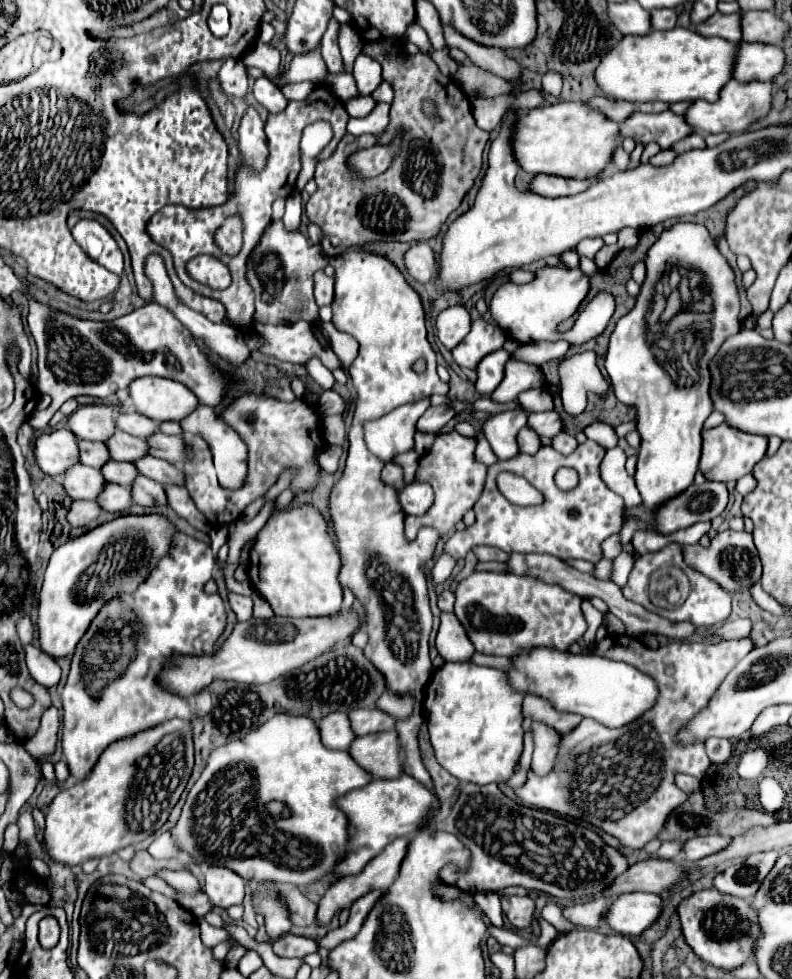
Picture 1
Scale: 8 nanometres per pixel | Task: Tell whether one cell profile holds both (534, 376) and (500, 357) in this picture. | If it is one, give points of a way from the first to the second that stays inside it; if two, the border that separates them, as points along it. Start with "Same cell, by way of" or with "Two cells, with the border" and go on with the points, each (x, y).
Two cells, with the border (489, 396), (492, 395), (492, 392), (502, 382), (505, 365), (511, 357)

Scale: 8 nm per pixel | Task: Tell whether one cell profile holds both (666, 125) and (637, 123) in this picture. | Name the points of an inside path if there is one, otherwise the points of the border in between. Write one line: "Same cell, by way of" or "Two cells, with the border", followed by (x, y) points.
Same cell, by way of (652, 120)

